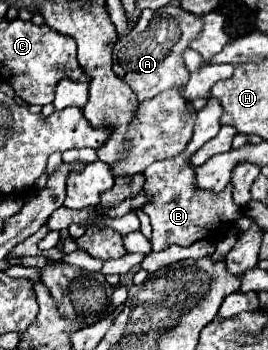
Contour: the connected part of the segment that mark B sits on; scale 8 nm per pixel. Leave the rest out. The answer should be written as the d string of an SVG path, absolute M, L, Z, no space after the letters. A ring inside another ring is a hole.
M209 98L207 106L197 112L197 124L191 142L187 148L169 160L163 162L153 162L147 166L143 172L147 182L145 182L145 192L149 196L149 202L141 208L149 218L153 226L153 236L151 236L151 248L153 252L161 252L173 244L177 246L191 246L193 242L211 236L215 230L229 230L233 234L241 234L237 228L237 220L245 214L245 208L235 204L233 200L233 184L227 184L221 192L213 190L203 190L197 186L197 176L195 176L195 166L189 164L189 158L211 138L217 136L221 128L221 106L215 102L215 98Z

